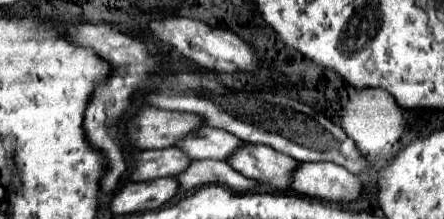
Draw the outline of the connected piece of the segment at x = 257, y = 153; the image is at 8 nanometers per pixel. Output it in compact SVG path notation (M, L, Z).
M259 143L239 145L239 149L235 149L231 157L227 157L227 163L245 177L259 179L281 191L289 189L291 173L297 165L295 159L271 149L269 145Z

